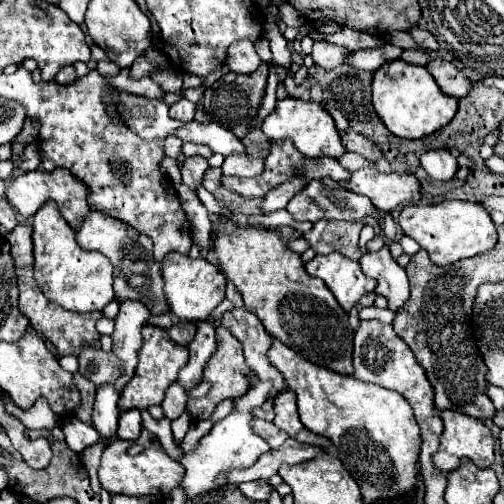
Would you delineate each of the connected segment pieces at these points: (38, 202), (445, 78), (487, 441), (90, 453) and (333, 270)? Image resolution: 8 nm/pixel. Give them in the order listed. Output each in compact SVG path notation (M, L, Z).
M56 168L52 172L44 172L44 170L32 170L32 172L24 172L16 178L16 190L8 196L8 202L24 216L24 218L30 218L38 212L38 208L46 202L46 200L54 200L62 212L62 216L66 218L66 222L72 226L72 228L80 228L84 218L88 216L90 212L90 206L88 206L88 188L86 184L82 184L82 180L74 178L70 170L66 168Z
M430 60L430 64L426 68L430 70L430 74L434 76L434 80L438 82L438 86L442 88L442 92L446 96L460 100L470 94L472 82L454 64L442 62L442 60Z
M442 410L440 418L444 422L444 434L440 438L440 448L432 456L434 466L442 472L452 472L458 468L462 458L470 458L478 468L488 468L494 464L494 438L482 420L466 416L456 410Z
M98 442L98 444L86 448L80 455L81 464L89 476L91 488L97 495L100 495L100 486L98 484L95 486L95 481L99 481L97 472L100 467L100 454L102 454L102 450L104 450L104 444Z
M332 252L326 256L314 256L304 264L310 276L318 276L336 296L338 304L350 312L350 308L366 294L374 290L374 280L366 278L360 264L346 260L346 256Z

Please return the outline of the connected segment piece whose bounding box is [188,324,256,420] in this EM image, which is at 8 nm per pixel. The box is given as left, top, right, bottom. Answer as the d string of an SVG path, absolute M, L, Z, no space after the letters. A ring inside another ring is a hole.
M218 324L216 328L216 352L210 356L210 360L206 362L204 366L204 378L208 378L210 382L210 392L204 396L204 398L198 398L198 400L190 400L188 402L188 410L192 414L192 420L206 420L212 416L214 408L226 400L226 398L240 398L244 396L248 390L250 390L250 380L248 376L256 376L244 362L244 352L242 352L242 344L230 334L226 332L226 328L222 324Z

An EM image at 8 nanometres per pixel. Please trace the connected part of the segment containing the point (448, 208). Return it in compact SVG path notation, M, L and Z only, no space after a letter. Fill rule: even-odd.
M446 200L434 206L404 206L398 218L402 232L414 238L420 248L430 254L430 260L436 266L448 266L462 258L472 258L476 254L484 254L496 244L496 224L482 204L466 202L466 200Z

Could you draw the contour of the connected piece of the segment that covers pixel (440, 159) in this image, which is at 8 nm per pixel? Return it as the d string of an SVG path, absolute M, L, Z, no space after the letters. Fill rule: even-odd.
M428 150L422 154L420 164L432 180L452 180L458 170L458 162L448 150Z

